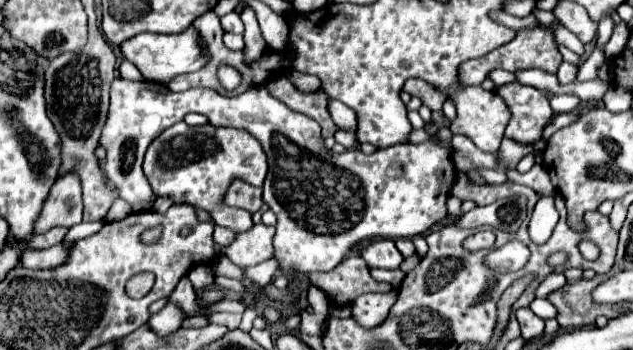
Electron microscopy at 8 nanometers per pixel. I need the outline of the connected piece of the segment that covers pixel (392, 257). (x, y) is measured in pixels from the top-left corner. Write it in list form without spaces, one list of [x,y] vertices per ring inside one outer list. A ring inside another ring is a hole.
[[[372,239],[368,245],[362,247],[360,255],[368,267],[382,269],[396,269],[404,259],[400,251],[394,247],[394,241],[390,239]]]

